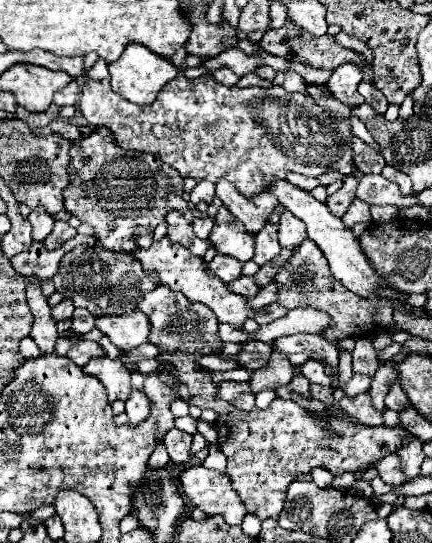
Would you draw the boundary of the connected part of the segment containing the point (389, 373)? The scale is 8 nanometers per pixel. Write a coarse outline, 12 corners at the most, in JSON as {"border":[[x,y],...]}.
{"border":[[380,365],[372,379],[370,393],[378,411],[384,411],[384,397],[398,371],[390,365]]}

